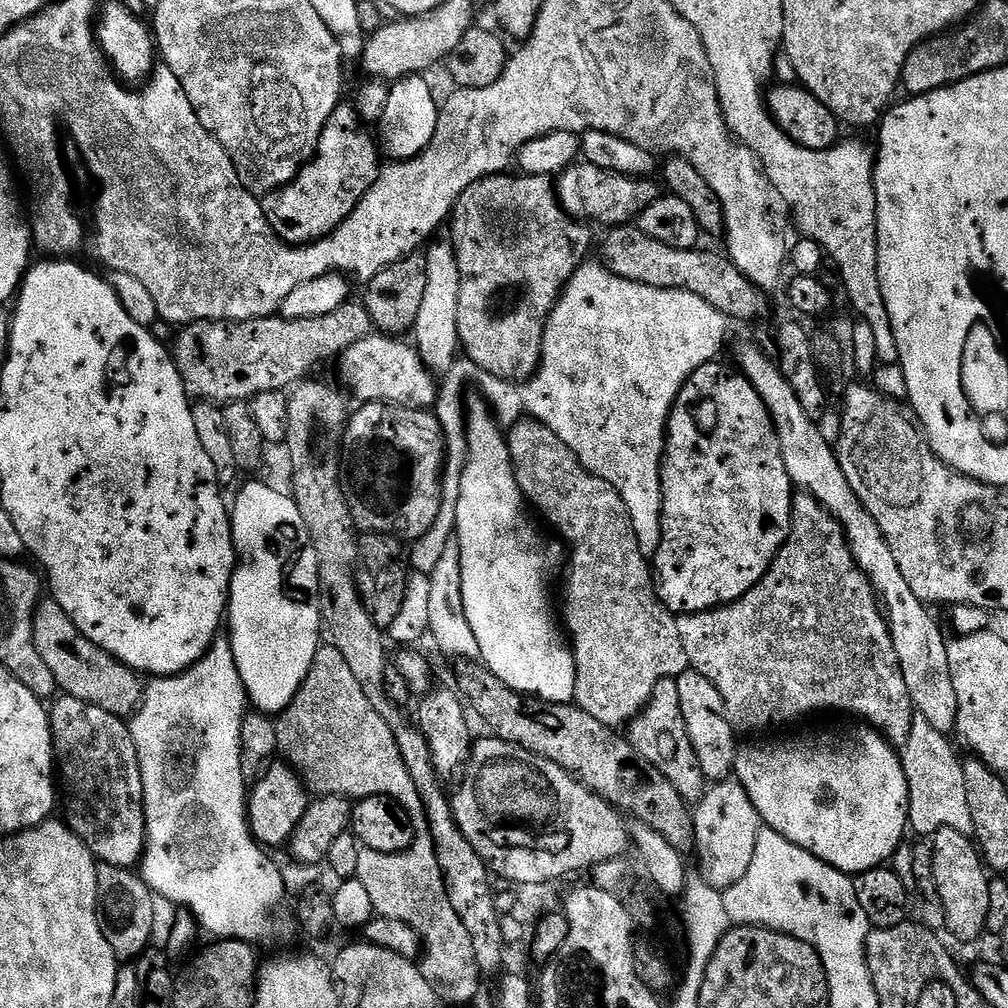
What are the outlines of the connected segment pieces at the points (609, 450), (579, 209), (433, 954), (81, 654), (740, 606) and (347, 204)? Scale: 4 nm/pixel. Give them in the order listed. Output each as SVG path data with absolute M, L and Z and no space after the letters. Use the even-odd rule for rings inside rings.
M585 262L580 265L580 269L568 279L568 285L564 287L563 293L556 305L552 308L552 312L548 316L548 321L544 324L544 341L542 342L540 354L540 366L536 369L534 375L529 376L527 380L520 383L513 383L510 380L503 380L500 376L492 376L489 372L481 371L477 368L474 361L467 358L457 359L456 363L448 369L443 377L442 383L438 388L438 395L434 405L434 415L440 432L444 435L444 478L442 481L442 506L438 506L438 518L434 518L434 526L430 526L430 530L426 530L426 534L422 534L422 538L418 538L410 548L410 568L416 574L430 574L434 570L434 566L438 566L439 559L442 558L442 550L446 550L446 546L453 543L456 534L456 519L458 518L458 498L460 497L460 479L464 473L464 464L468 460L468 434L466 431L466 391L464 392L464 383L467 380L476 380L479 391L485 400L488 401L491 411L494 413L497 421L501 425L511 426L517 420L525 416L544 424L550 430L554 430L554 434L558 434L558 438L562 438L564 445L578 458L578 462L586 470L590 470L598 478L602 478L606 482L610 482L610 486L614 486L614 490L618 490L618 494L622 498L622 502L626 502L626 510L628 517L632 520L632 529L636 535L638 546L642 550L642 554L646 558L655 557L658 546L660 545L660 510L662 502L662 490L660 486L660 462L664 454L664 438L668 426L668 415L672 413L672 403L678 398L678 394L682 390L682 386L687 382L693 374L698 371L702 365L713 363L717 359L716 356L724 348L724 335L730 327L729 321L725 316L710 306L710 302L706 302L702 298L698 298L698 294L690 294L682 290L674 288L655 288L654 286L642 286L638 282L630 282L626 278L618 278L609 268L604 267L599 262Z
M577 162L564 169L555 181L556 196L561 208L567 210L569 216L581 222L593 220L603 226L631 225L646 205L653 204L661 196L661 185L657 181L656 184L652 178L613 174L607 168L599 168L587 162Z
M322 646L317 650L310 666L310 674L306 674L298 694L294 694L290 706L279 713L275 721L278 730L276 751L281 757L288 756L287 763L303 780L309 793L316 796L343 796L353 801L365 800L368 796L389 796L408 811L412 828L416 831L412 845L405 852L394 854L378 854L374 850L361 847L355 879L360 880L370 894L376 916L398 918L420 935L422 959L418 967L422 978L430 982L430 990L434 990L437 1001L441 1005L470 1003L480 992L482 973L474 954L474 942L470 942L470 934L467 933L466 926L462 926L462 918L458 918L458 914L454 914L454 906L450 906L448 891L434 850L434 840L428 829L424 803L414 786L414 778L410 778L410 770L406 770L402 762L402 754L398 754L398 744L392 727L380 717L374 706L370 706L370 698L362 694L358 678L354 678L346 658L342 658L336 648Z
M41 599L32 621L34 646L38 646L42 662L46 662L50 674L54 674L54 682L63 695L90 702L98 706L98 710L106 710L106 714L121 718L131 717L140 707L145 685L141 673L126 667L121 660L102 650L102 646L94 646L94 642L90 642L90 638L86 638L86 634L82 634L74 622L70 622L66 610L62 610L56 600Z
M796 494L792 497L792 530L788 533L788 540L780 548L780 553L774 558L768 572L742 598L722 608L713 608L710 612L696 612L693 616L680 616L677 619L678 638L682 638L682 650L686 650L691 671L702 674L702 678L710 678L714 682L714 690L722 694L724 703L724 717L730 722L732 731L737 734L743 732L764 732L767 728L776 728L779 724L792 724L811 712L828 712L837 708L840 712L849 712L852 716L861 716L865 725L871 726L892 745L899 750L906 746L906 738L910 738L910 726L914 709L912 699L906 690L906 678L902 678L902 670L898 666L898 654L894 654L894 644L890 638L887 619L872 590L869 576L856 564L848 542L844 539L844 529L820 505L815 498L807 494Z
M341 102L326 118L326 126L311 160L295 178L263 197L266 222L287 244L312 244L328 236L362 202L373 182L380 177L382 152L375 135L367 132L351 103Z

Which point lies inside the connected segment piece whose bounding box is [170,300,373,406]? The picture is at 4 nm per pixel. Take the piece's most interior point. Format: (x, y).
(221, 361)

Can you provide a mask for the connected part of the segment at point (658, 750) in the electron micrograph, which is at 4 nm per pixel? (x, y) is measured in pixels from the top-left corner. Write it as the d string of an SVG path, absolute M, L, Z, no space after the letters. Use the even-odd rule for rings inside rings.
M675 679L663 680L654 686L652 697L648 704L641 710L640 714L632 720L626 728L626 739L638 750L638 754L650 766L654 766L666 778L670 778L670 786L678 790L678 794L685 802L699 801L706 791L706 781L702 774L702 766L698 766L698 758L694 758L694 746L690 746L690 734L686 734L686 718L682 718L682 701L678 699L678 686Z

